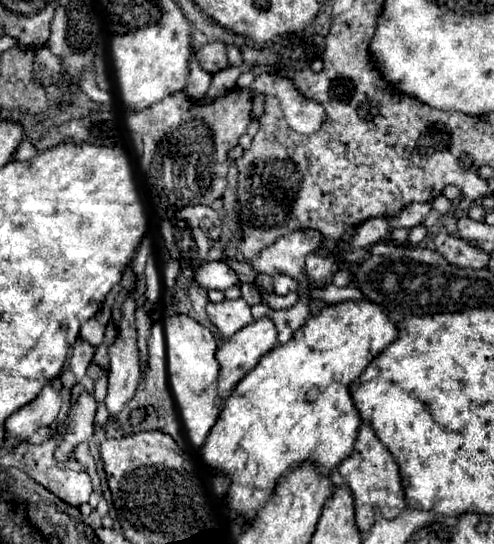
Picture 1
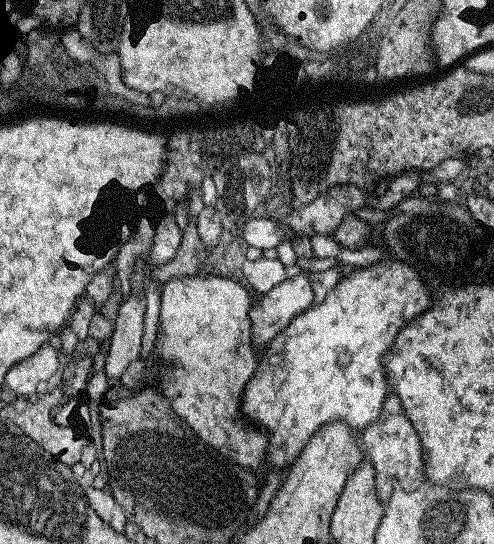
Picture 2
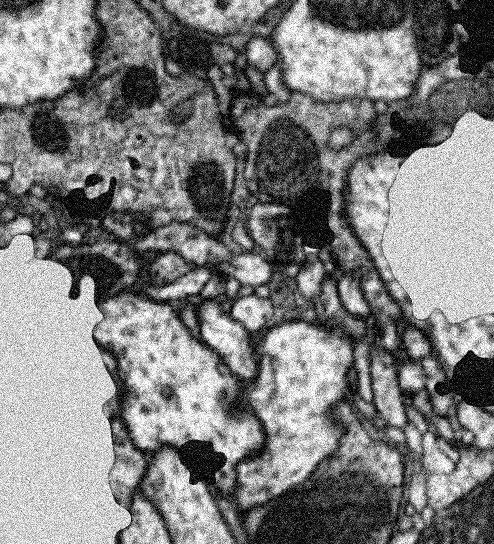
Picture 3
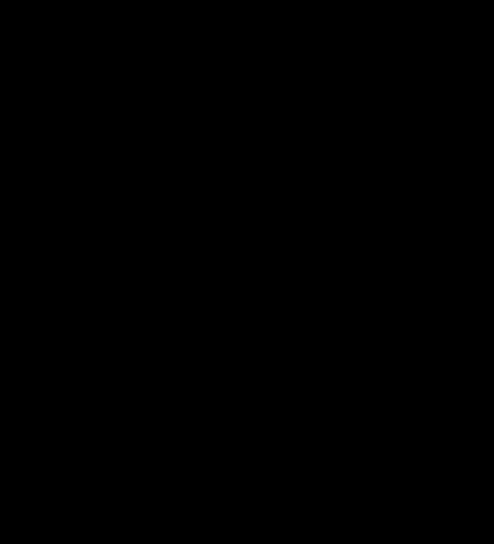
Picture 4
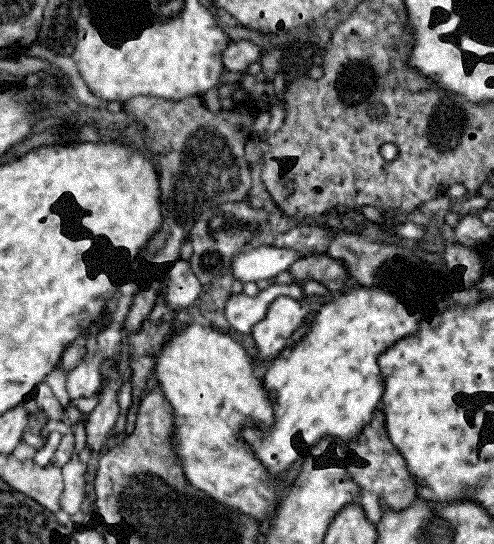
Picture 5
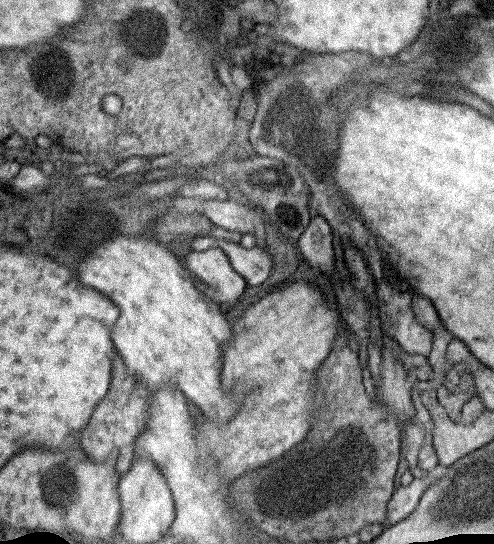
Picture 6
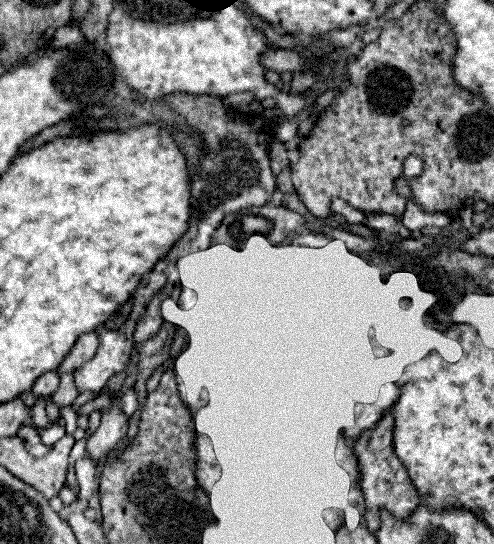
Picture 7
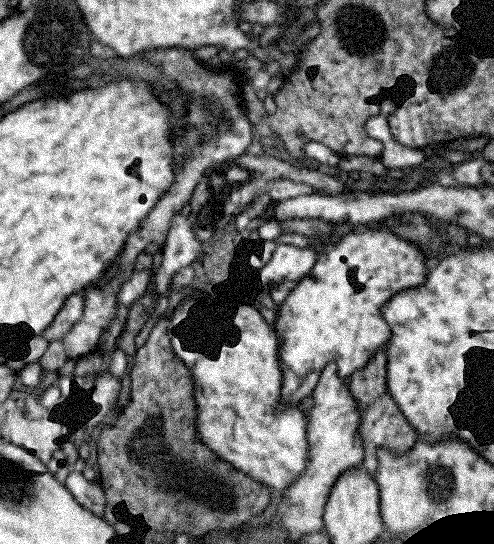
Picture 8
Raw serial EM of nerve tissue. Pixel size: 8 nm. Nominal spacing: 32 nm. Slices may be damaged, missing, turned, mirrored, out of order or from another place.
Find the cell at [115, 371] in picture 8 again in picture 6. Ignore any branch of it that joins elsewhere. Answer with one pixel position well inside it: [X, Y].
[374, 355]

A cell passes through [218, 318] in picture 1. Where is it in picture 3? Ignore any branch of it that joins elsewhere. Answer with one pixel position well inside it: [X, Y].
[252, 312]

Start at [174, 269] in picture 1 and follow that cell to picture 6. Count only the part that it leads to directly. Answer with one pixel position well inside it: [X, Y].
[315, 245]

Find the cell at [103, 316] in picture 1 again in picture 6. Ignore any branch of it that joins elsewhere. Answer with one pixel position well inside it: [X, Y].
[425, 314]

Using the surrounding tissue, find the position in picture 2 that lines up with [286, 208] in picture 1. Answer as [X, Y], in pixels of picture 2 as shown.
[327, 162]

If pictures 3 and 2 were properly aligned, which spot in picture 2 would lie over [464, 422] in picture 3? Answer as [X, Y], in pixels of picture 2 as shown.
[46, 372]

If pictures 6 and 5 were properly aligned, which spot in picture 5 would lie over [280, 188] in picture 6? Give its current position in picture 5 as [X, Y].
[219, 234]

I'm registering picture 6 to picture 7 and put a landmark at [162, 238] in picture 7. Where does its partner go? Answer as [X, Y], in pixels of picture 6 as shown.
[356, 198]

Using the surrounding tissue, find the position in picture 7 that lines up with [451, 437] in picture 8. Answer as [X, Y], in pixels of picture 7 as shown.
[454, 501]

